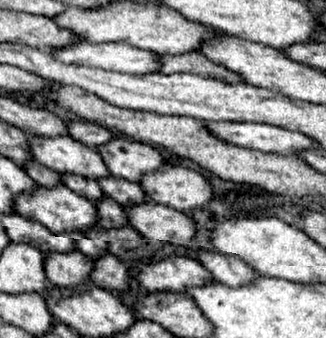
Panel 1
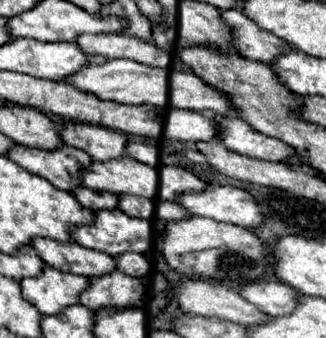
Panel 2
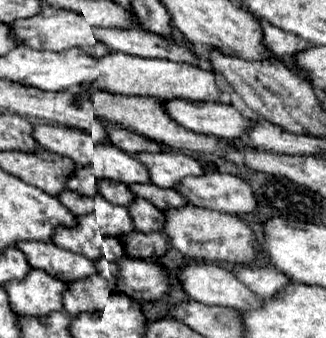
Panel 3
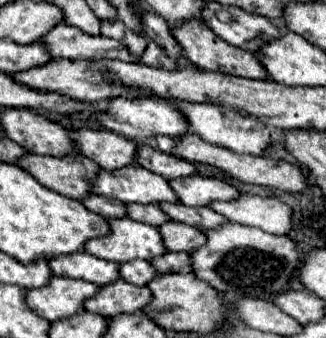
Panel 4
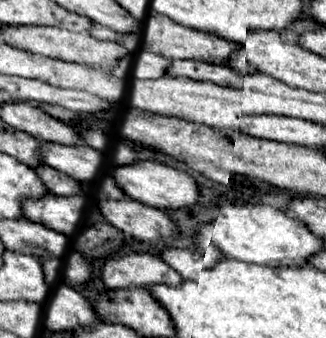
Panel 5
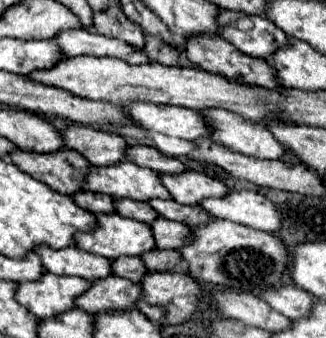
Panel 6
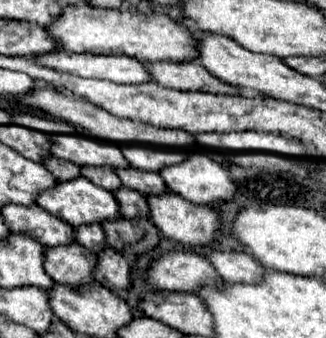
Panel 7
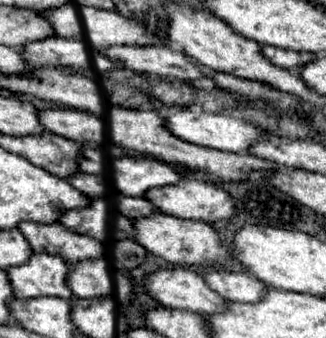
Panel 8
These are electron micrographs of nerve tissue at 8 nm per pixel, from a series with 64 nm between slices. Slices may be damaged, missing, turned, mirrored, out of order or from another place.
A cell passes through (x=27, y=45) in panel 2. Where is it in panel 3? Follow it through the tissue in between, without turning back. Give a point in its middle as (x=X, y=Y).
(x=50, y=71)

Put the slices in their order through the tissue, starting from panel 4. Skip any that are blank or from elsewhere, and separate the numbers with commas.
4, 6, 2, 3, 8, 7, 1, 5

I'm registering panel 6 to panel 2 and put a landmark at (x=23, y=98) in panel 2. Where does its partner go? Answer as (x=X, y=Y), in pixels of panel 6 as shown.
(x=10, y=97)

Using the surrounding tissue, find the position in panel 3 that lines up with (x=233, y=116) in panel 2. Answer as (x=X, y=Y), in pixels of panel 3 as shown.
(x=245, y=107)

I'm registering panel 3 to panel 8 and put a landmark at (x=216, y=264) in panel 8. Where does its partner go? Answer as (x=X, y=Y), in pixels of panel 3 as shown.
(x=230, y=252)

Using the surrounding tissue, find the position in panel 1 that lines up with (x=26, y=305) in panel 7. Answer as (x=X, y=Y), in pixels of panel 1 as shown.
(x=34, y=314)

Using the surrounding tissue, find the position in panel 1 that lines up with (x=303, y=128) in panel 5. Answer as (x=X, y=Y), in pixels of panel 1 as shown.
(x=302, y=139)

